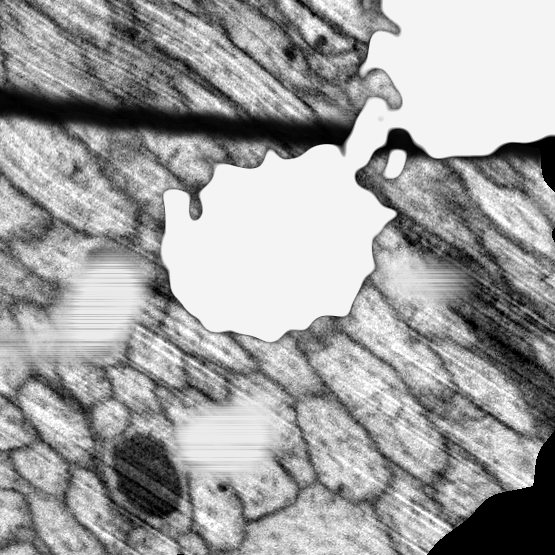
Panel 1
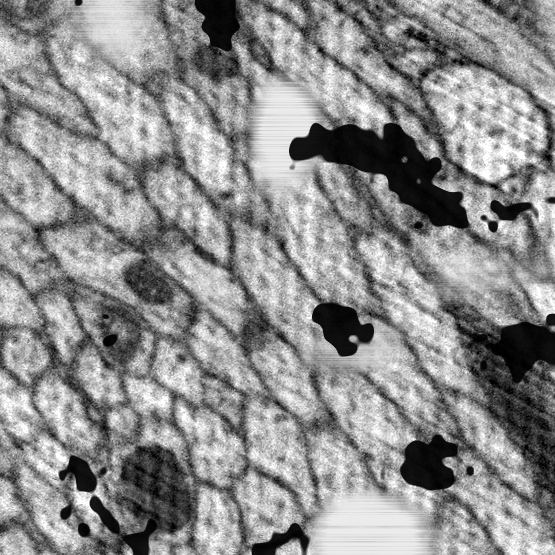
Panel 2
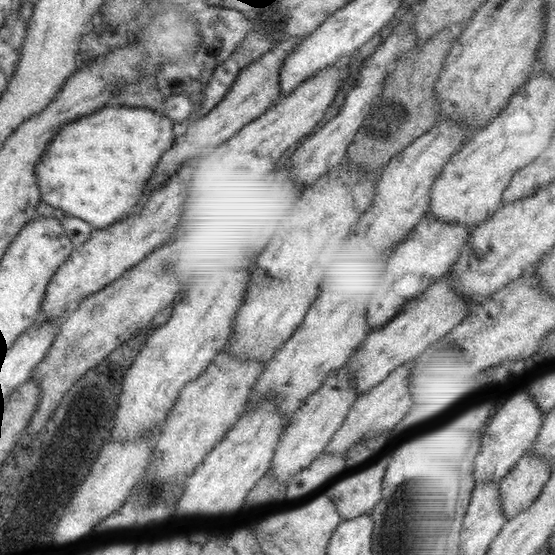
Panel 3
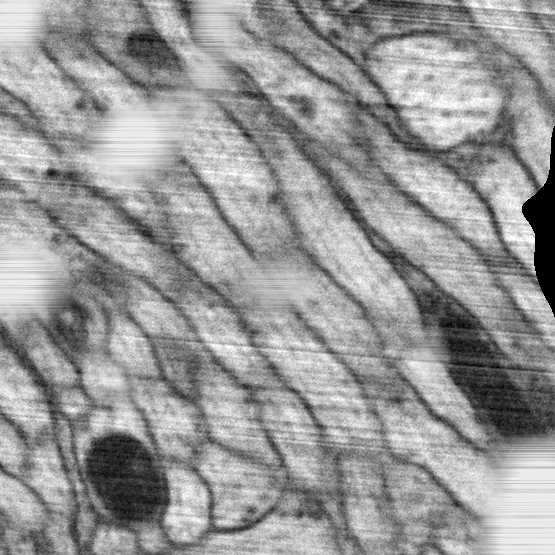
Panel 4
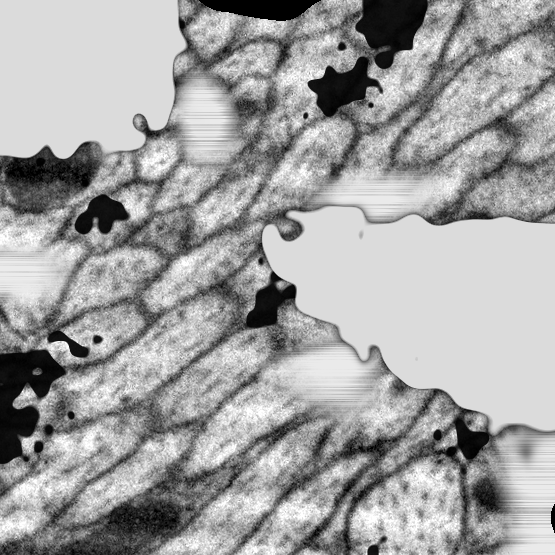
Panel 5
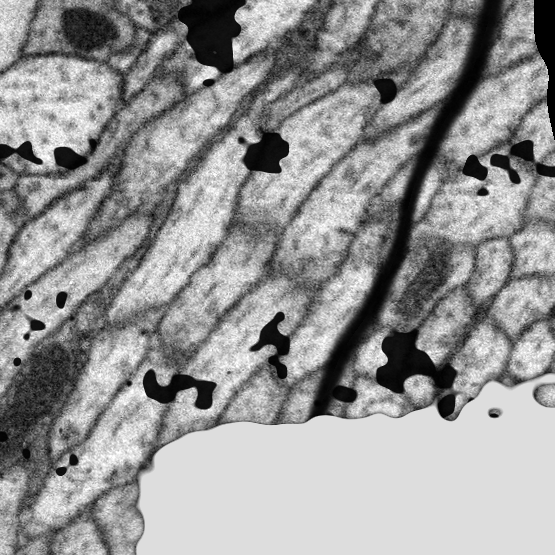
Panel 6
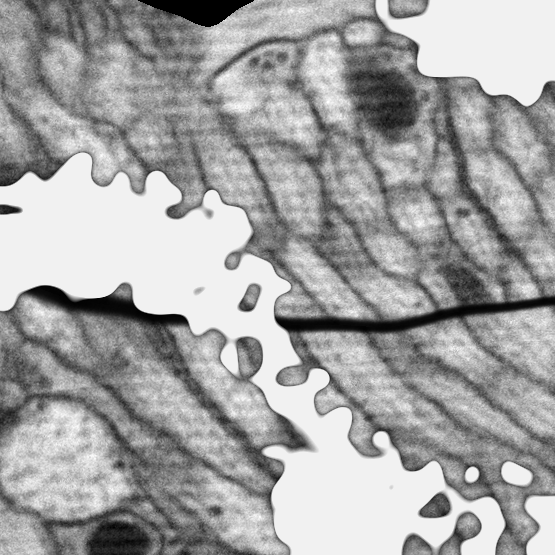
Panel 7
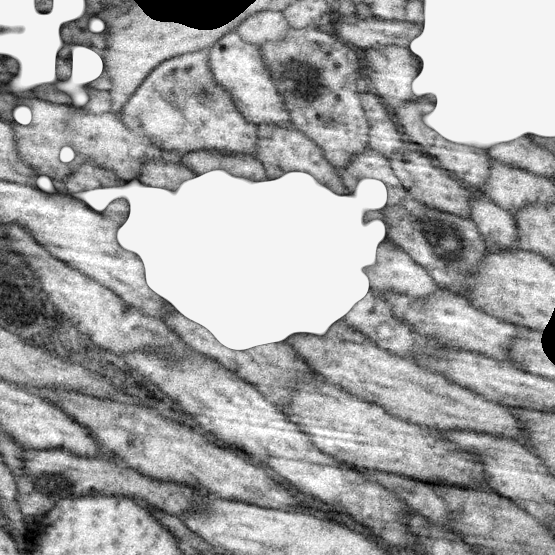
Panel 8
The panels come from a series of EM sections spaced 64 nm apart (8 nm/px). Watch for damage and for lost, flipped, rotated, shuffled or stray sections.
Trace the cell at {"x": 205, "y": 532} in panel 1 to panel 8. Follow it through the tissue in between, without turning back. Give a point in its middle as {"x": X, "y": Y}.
{"x": 234, "y": 65}

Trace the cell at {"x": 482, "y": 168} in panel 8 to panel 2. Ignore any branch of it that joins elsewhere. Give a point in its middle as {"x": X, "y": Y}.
{"x": 64, "y": 409}

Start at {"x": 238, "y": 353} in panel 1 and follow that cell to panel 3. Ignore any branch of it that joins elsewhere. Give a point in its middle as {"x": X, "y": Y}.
{"x": 371, "y": 416}

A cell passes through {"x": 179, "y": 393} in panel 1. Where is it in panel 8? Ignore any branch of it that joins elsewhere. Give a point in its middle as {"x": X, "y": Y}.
{"x": 289, "y": 161}

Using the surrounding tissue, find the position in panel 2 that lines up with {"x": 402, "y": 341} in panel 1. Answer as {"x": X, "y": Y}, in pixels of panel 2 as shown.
{"x": 425, "y": 401}

